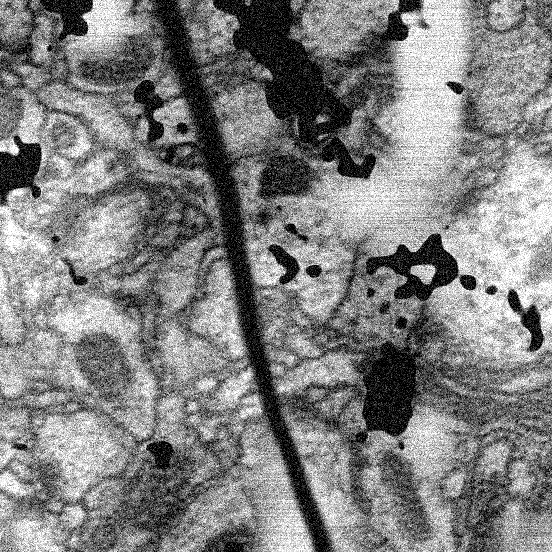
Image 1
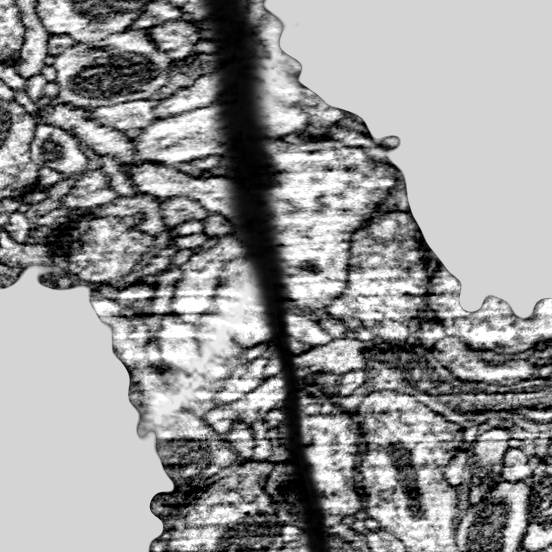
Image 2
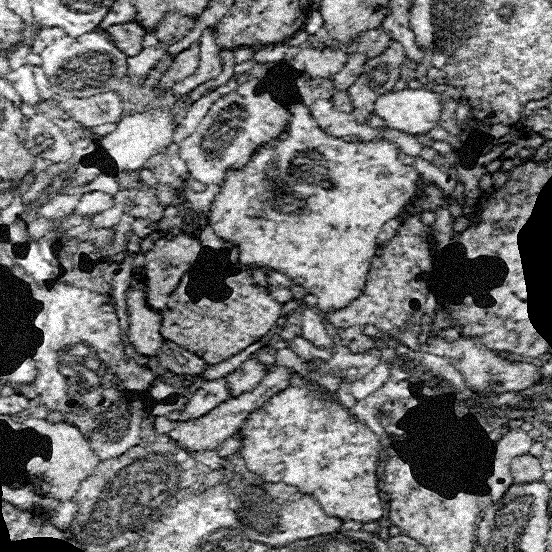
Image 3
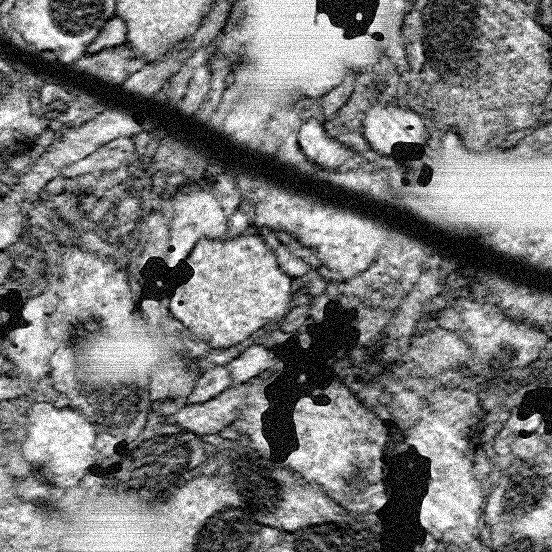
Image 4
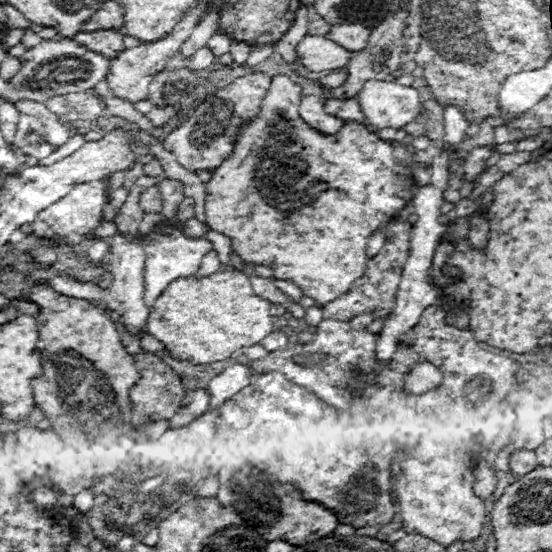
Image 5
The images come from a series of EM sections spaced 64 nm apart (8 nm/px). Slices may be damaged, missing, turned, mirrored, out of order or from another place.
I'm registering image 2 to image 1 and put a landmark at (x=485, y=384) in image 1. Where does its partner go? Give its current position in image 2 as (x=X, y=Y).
(x=477, y=374)

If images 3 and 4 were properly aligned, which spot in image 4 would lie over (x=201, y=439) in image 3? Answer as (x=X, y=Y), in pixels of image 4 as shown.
(x=209, y=420)

